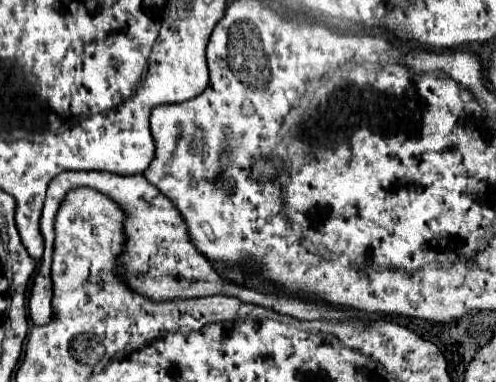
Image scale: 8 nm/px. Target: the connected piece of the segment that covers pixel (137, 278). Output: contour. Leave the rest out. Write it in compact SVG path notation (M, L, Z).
M63 171L59 173L45 195L45 205L41 213L41 235L45 241L45 253L41 257L37 275L33 279L31 287L31 297L29 297L29 315L35 325L43 325L51 321L51 255L53 255L53 219L55 213L67 195L69 189L75 187L93 187L109 197L113 197L125 211L127 211L127 221L125 221L125 233L127 233L127 249L121 257L121 271L127 283L139 293L147 293L151 299L173 299L173 297L199 297L199 295L231 295L241 299L243 303L255 303L267 309L273 309L277 313L291 315L295 319L325 319L325 321L355 321L357 317L351 315L349 311L329 307L329 305L319 305L313 301L303 301L295 297L285 297L285 295L265 295L259 291L253 291L249 287L237 285L229 281L227 277L221 277L211 263L201 255L201 251L191 243L191 237L187 233L187 225L181 217L181 213L175 209L175 205L155 187L151 185L141 173L139 175L115 175L107 171Z

